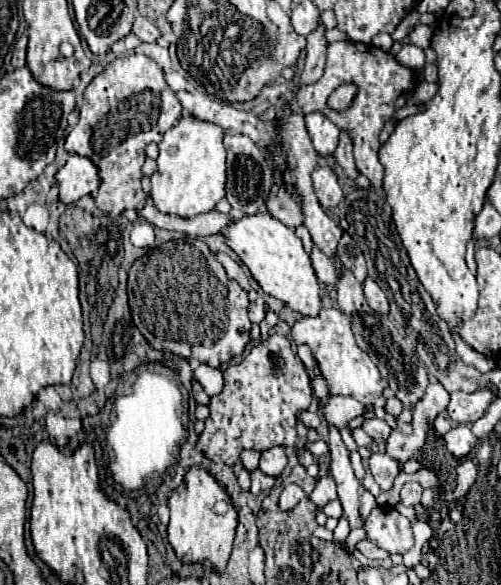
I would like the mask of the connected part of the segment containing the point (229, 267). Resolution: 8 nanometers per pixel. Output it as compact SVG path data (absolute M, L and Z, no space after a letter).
M217 254L217 258L219 258L219 262L223 264L223 268L225 268L225 272L227 272L227 276L231 278L231 280L235 280L243 290L251 290L251 284L249 284L249 276L243 272L243 268L233 260L233 258L229 258L227 254Z

